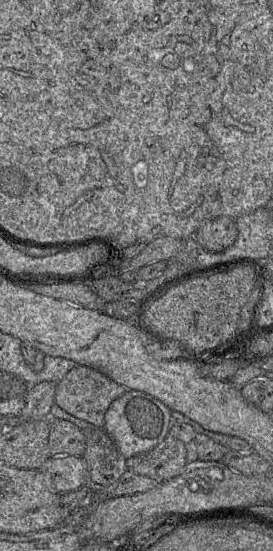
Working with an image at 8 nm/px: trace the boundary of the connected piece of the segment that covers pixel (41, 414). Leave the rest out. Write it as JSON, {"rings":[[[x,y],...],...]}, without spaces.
{"rings":[[[41,382],[31,386],[25,397],[25,406],[20,417],[23,420],[43,420],[49,418],[51,406],[55,403],[57,383]]]}

